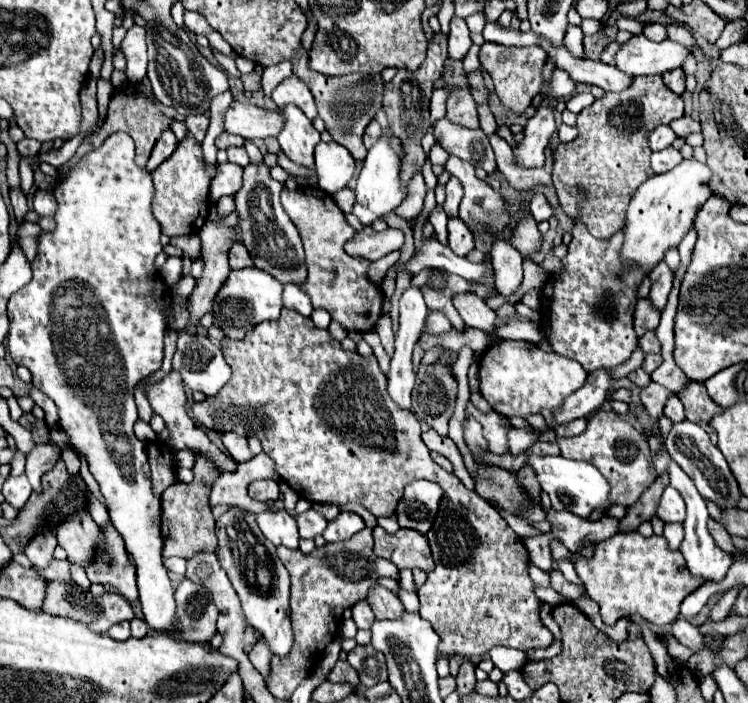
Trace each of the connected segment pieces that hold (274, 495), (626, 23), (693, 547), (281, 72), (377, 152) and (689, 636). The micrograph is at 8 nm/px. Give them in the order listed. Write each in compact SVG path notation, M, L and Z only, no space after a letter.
M256 480L248 486L248 494L254 500L262 500L262 502L274 502L280 496L278 484L274 480Z
M620 18L618 20L618 28L620 30L626 30L626 32L630 32L630 34L634 34L634 36L638 36L638 34L642 34L642 24L638 22L638 20L634 20L634 18Z
M670 462L666 470L668 470L668 474L670 474L670 486L674 486L674 488L682 494L682 498L684 498L684 502L686 502L686 508L688 508L688 514L686 514L686 520L684 520L684 532L686 532L686 536L684 536L684 542L682 542L682 546L680 546L680 552L682 552L684 558L686 558L688 570L692 572L692 576L704 578L706 582L708 582L708 580L720 582L720 580L724 578L724 574L728 572L730 564L732 564L732 556L730 556L728 552L720 550L720 548L714 544L714 538L710 536L710 532L708 532L708 528L706 528L706 522L708 522L708 518L710 518L710 514L708 514L708 510L706 510L706 502L704 502L704 498L698 494L694 482L684 474L684 470L680 470L680 466L678 466L676 462Z
M288 60L276 64L276 66L268 66L264 68L264 74L262 74L262 90L266 92L266 108L276 108L276 104L270 100L270 92L284 80L292 76L292 64Z
M390 128L382 130L382 138L368 150L368 156L364 160L364 168L356 182L356 204L352 208L352 214L364 224L372 226L372 222L380 220L384 214L392 212L400 202L404 200L402 194L402 182L400 182L400 166L398 166L398 154L388 146L388 138L392 136Z
M678 618L678 620L672 624L672 632L670 632L670 634L672 634L674 640L678 640L680 644L692 648L694 652L704 650L704 646L702 646L702 634L698 632L696 626L692 626L690 622L686 622L684 618Z

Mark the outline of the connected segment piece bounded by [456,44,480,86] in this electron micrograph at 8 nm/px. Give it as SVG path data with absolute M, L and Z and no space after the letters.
M473 44L471 49L469 50L466 58L464 58L463 60L463 68L465 71L465 77L466 77L466 81L464 84L457 84L456 86L464 86L464 85L469 85L468 82L468 75L477 70L480 66L480 62L479 62L479 51L480 51L480 46Z

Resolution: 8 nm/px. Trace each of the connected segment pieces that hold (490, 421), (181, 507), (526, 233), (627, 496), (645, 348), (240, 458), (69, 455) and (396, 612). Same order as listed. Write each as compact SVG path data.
M468 402L468 406L466 406L466 416L472 416L472 418L476 418L482 424L484 438L488 442L488 450L490 452L494 452L494 454L506 452L506 436L508 436L510 424L506 422L504 416L500 416L498 412L484 414L484 412L476 410L472 406L472 402Z
M196 456L196 466L192 468L194 480L190 484L176 482L166 488L161 498L161 528L162 528L162 560L170 556L190 558L196 552L214 552L216 550L216 532L214 532L214 516L210 512L210 488L220 472L214 468L210 460L204 456Z
M524 218L516 228L512 236L512 246L522 254L528 256L536 250L540 250L540 232L536 228L536 222L532 218Z
M614 410L594 412L588 418L586 430L580 436L558 440L558 446L564 458L588 462L600 470L600 474L608 480L612 488L612 504L622 504L626 508L632 506L640 498L640 494L656 480L648 438L634 430L634 426Z
M646 332L646 334L640 338L638 346L640 346L640 350L642 350L644 354L658 354L658 352L660 352L660 342L658 342L658 338L656 338L654 332Z
M228 432L228 434L222 434L222 444L224 448L230 452L230 456L236 460L236 462L246 462L252 458L250 450L248 450L248 442L244 436L238 436L234 432Z
M62 450L62 460L64 460L66 468L72 468L70 474L74 474L74 476L80 474L80 460L72 450Z
M376 584L376 588L372 588L372 592L368 592L366 600L368 600L376 620L384 620L384 618L394 620L400 616L400 612L404 612L400 598L394 592L382 588L380 584Z

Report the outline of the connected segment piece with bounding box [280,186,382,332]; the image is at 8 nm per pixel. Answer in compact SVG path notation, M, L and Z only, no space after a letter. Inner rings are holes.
M300 186L296 190L284 188L280 198L286 214L296 224L302 236L308 264L308 280L302 284L302 288L310 296L312 306L326 308L332 320L340 322L346 330L352 332L372 330L382 314L382 292L366 276L370 260L352 258L342 250L344 242L352 238L356 230L348 226L342 210L336 206L332 196L320 188L310 186ZM326 258L330 258L330 262L326 262Z

